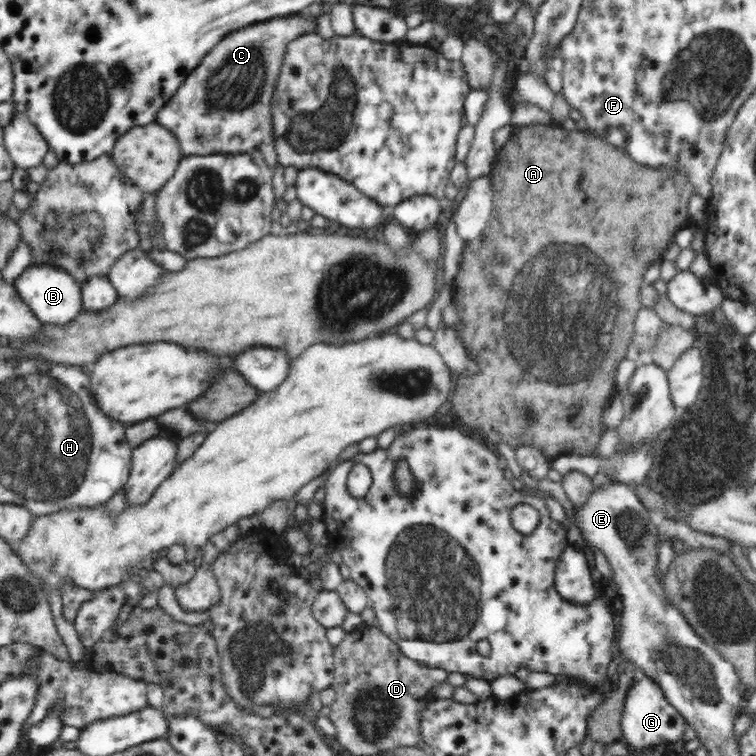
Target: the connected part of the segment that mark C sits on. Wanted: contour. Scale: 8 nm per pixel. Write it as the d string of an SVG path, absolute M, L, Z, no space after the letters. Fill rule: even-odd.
M294 14L228 33L159 109L155 122L174 134L184 157L216 152L242 154L255 150L266 138L273 136L272 94L286 48L294 38L315 32L315 28L314 15L304 18Z

